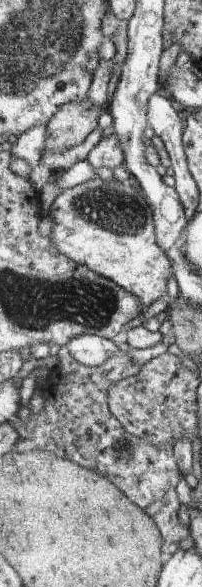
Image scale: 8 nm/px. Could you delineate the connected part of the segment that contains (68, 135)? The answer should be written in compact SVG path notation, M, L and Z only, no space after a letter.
M86 98L82 102L66 103L56 116L50 119L47 124L48 136L45 152L65 151L69 148L82 144L95 128L99 127L99 118L104 109L98 108L90 99Z

